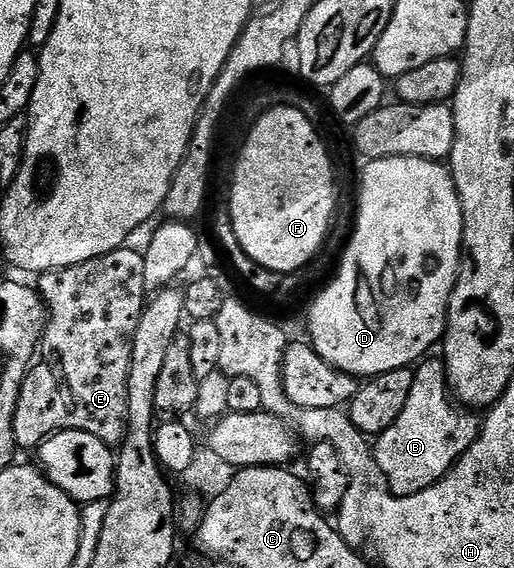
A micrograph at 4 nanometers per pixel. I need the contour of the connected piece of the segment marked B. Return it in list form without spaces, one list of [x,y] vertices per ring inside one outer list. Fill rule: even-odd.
[[[441,359],[426,360],[419,368],[413,369],[412,390],[408,390],[408,400],[404,402],[404,410],[400,410],[400,418],[388,426],[372,444],[376,466],[384,472],[388,486],[394,496],[411,496],[420,494],[420,490],[428,490],[440,478],[449,474],[459,458],[473,446],[478,437],[480,420],[473,411],[459,406],[452,399],[452,393],[446,382],[446,365]]]

